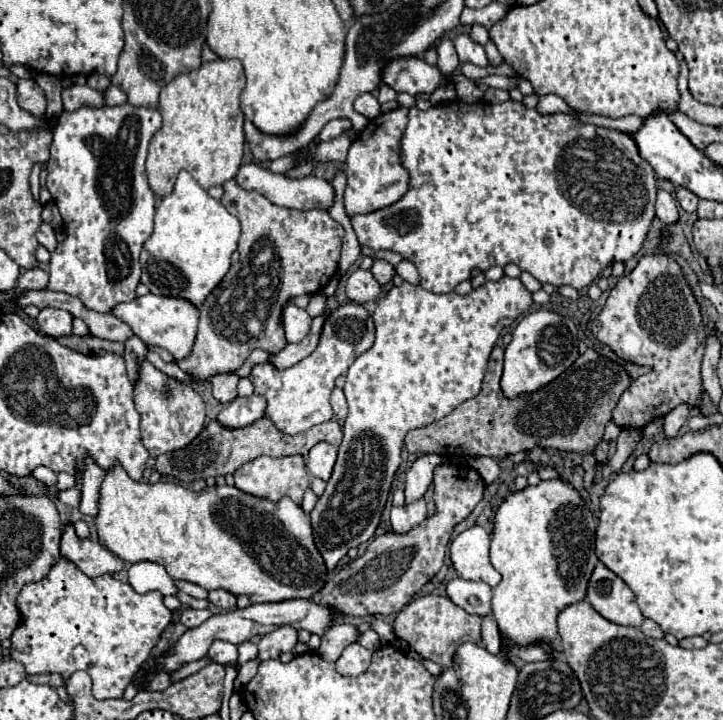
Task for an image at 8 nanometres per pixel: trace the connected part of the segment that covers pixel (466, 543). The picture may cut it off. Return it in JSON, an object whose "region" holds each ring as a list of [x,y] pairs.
{"region":[[[470,527],[450,543],[450,561],[458,577],[484,581],[490,587],[500,583],[500,573],[490,563],[490,535],[484,527]]]}

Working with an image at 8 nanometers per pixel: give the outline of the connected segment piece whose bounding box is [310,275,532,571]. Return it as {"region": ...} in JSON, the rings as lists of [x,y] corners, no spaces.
{"region":[[[502,277],[500,281],[486,281],[482,287],[474,289],[472,293],[468,295],[458,295],[458,293],[448,293],[448,295],[436,295],[436,293],[430,293],[426,289],[422,289],[420,285],[410,285],[410,283],[402,283],[400,287],[392,287],[386,297],[382,297],[378,301],[378,307],[372,315],[374,319],[374,327],[376,327],[376,339],[374,339],[374,345],[356,357],[356,361],[350,365],[348,369],[348,375],[346,375],[346,385],[344,385],[344,395],[348,399],[348,417],[342,425],[342,443],[340,443],[340,449],[338,449],[338,459],[336,459],[336,465],[334,465],[334,471],[332,471],[332,477],[328,479],[328,485],[326,485],[326,491],[322,493],[322,497],[318,499],[316,507],[312,509],[310,513],[310,519],[312,519],[312,529],[314,529],[314,541],[316,541],[316,547],[322,549],[322,557],[326,561],[326,567],[328,571],[332,571],[336,567],[336,563],[346,555],[348,551],[348,545],[350,549],[352,547],[358,547],[362,543],[366,543],[368,539],[372,539],[374,531],[376,531],[376,525],[380,521],[380,515],[382,515],[382,509],[384,509],[384,503],[386,503],[386,497],[388,497],[388,491],[390,491],[390,485],[392,485],[392,479],[394,479],[394,473],[396,469],[400,467],[402,463],[402,443],[404,443],[404,437],[410,429],[416,429],[416,427],[424,427],[436,419],[442,419],[446,417],[452,409],[456,409],[460,403],[464,403],[466,399],[472,399],[480,393],[480,387],[482,387],[482,379],[484,379],[484,373],[486,373],[488,365],[488,357],[492,353],[492,347],[496,343],[496,339],[500,337],[500,331],[504,327],[508,327],[510,323],[516,321],[516,317],[520,317],[522,313],[528,311],[528,307],[532,305],[532,293],[520,283],[520,279],[512,279],[512,277]]]}

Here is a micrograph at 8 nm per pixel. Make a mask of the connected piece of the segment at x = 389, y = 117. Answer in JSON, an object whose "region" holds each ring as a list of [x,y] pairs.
{"region":[[[398,107],[394,111],[382,113],[376,119],[370,119],[364,131],[352,141],[348,159],[346,159],[346,191],[344,207],[348,215],[370,213],[382,207],[396,203],[408,191],[408,171],[402,165],[400,157],[400,137],[408,123],[408,109]]]}

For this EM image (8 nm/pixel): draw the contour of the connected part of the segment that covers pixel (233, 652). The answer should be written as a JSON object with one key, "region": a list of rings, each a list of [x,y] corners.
{"region":[[[214,641],[208,657],[220,665],[232,665],[238,667],[238,647],[232,643],[224,643],[224,641]]]}

